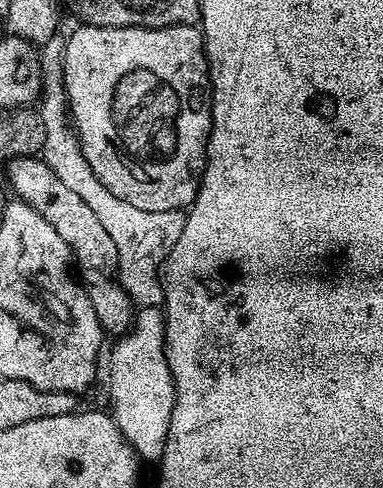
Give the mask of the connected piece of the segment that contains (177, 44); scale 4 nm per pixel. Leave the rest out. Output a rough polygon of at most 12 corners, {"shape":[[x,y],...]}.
{"shape":[[92,26],[60,59],[90,162],[193,206],[214,127],[192,26]]}

